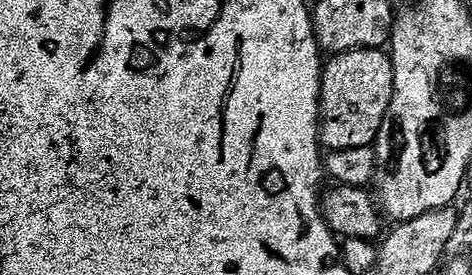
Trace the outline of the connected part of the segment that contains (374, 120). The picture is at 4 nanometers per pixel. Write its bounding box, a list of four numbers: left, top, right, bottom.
[318,48,394,151]

